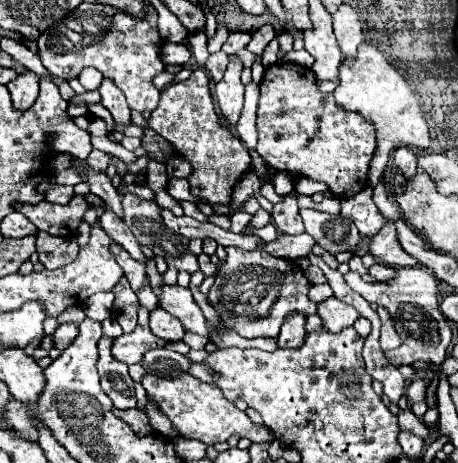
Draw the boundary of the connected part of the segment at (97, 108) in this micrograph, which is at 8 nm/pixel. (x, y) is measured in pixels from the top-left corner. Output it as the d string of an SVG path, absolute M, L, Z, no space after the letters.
M101 103L88 104L88 111L106 122L109 133L114 131L114 119Z

